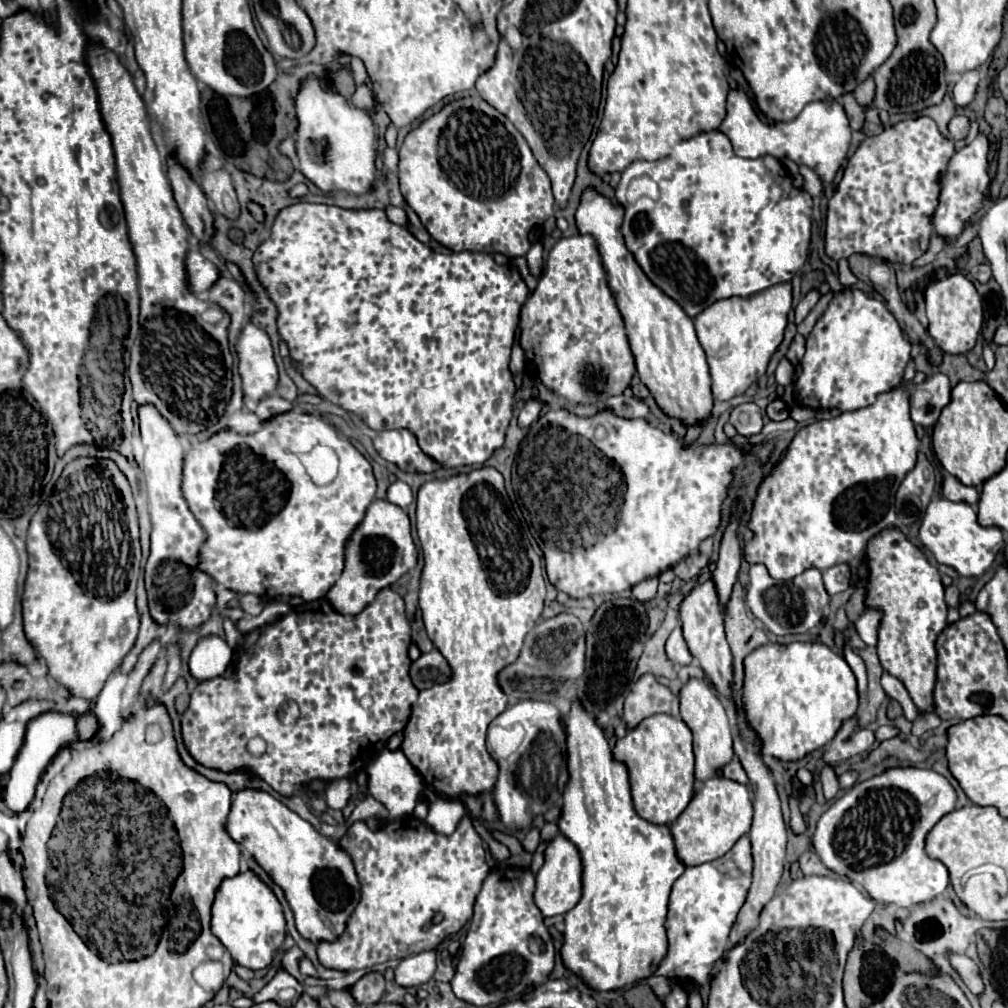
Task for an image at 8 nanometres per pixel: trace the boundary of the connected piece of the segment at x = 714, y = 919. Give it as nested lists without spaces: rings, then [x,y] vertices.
[[[744,835],[728,851],[728,855],[738,863],[742,873],[736,879],[722,875],[716,863],[704,863],[696,867],[686,867],[686,871],[674,881],[668,903],[668,955],[656,969],[656,975],[690,979],[696,985],[710,981],[716,961],[724,955],[728,947],[728,933],[736,921],[740,907],[744,905],[746,893],[752,883],[752,851],[750,839]]]

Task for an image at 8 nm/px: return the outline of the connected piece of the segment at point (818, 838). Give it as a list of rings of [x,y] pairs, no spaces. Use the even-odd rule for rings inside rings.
[[[892,767],[852,785],[820,817],[812,845],[822,863],[862,887],[878,903],[912,907],[948,887],[948,869],[926,855],[924,839],[934,823],[950,813],[956,791],[932,769]]]

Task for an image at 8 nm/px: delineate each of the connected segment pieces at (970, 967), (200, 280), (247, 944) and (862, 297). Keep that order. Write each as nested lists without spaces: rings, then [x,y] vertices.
[[[950,955],[950,963],[954,965],[954,969],[960,973],[960,977],[964,979],[964,983],[968,985],[968,989],[974,993],[974,995],[982,995],[984,993],[984,983],[982,983],[982,977],[980,977],[980,971],[978,971],[978,965],[968,959],[966,955]]]
[[[194,249],[188,251],[184,263],[186,263],[186,271],[188,271],[188,287],[190,287],[190,291],[194,291],[194,293],[204,293],[204,291],[208,291],[208,289],[216,283],[218,275],[220,275],[218,267],[216,267],[212,261],[204,259],[204,257],[202,257],[198,251],[194,251]]]
[[[248,869],[222,881],[212,903],[212,933],[222,941],[236,963],[252,971],[268,967],[286,937],[284,927],[286,921],[274,891],[254,871]]]
[[[844,287],[840,293],[832,297],[826,311],[816,321],[814,329],[806,337],[806,353],[800,361],[800,373],[794,381],[794,393],[800,405],[810,409],[840,409],[840,411],[856,411],[860,407],[870,405],[872,397],[890,391],[896,387],[904,369],[910,361],[910,341],[904,337],[898,321],[886,309],[886,305],[878,299],[870,299],[864,291]]]

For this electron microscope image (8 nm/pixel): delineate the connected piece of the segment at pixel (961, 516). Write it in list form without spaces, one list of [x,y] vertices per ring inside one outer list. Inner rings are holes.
[[[948,499],[930,501],[920,525],[920,541],[938,563],[954,567],[964,577],[980,577],[1004,547],[1002,529],[982,527],[976,519],[976,511],[968,503],[952,503]],[[932,529],[936,529],[936,533],[932,533]]]

